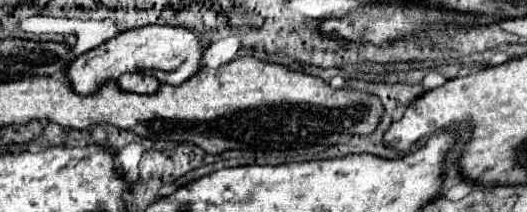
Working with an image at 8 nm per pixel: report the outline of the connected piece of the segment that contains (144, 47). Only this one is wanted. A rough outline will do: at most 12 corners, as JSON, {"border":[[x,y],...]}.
{"border":[[172,25],[124,31],[68,69],[74,91],[134,71],[180,85],[202,69],[200,35]]}

